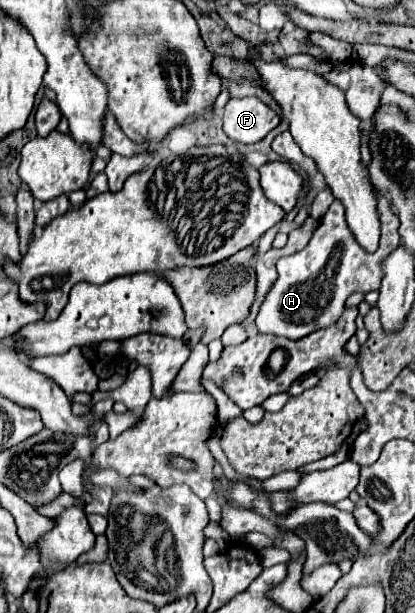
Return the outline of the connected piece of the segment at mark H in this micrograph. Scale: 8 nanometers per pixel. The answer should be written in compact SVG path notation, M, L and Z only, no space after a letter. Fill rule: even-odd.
M374 190L378 200L378 216L380 216L380 246L376 252L366 252L354 240L346 218L344 204L334 200L328 212L322 216L320 226L312 234L312 240L304 250L284 256L278 260L278 278L270 292L266 294L258 314L256 314L256 330L262 334L276 334L290 340L300 340L314 330L326 328L344 314L344 302L354 292L370 292L380 288L382 270L380 260L398 246L398 216L392 212L390 202Z

